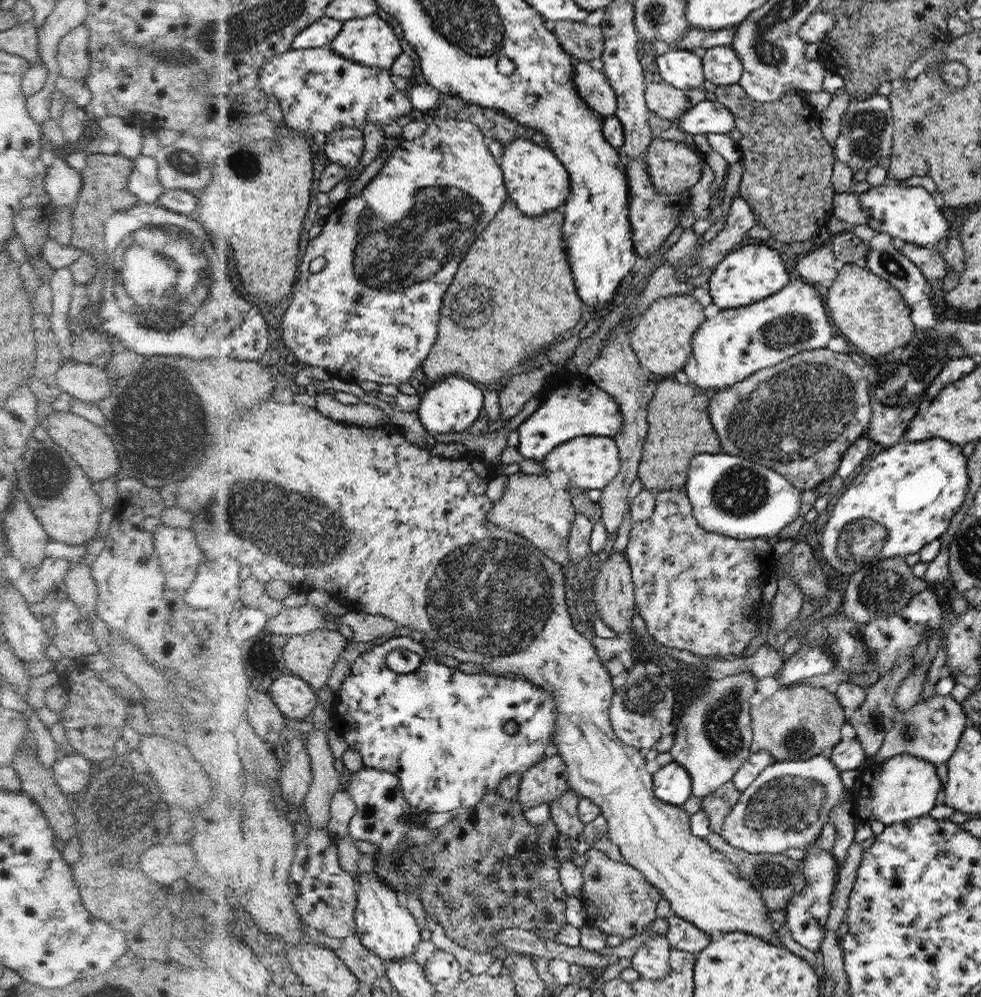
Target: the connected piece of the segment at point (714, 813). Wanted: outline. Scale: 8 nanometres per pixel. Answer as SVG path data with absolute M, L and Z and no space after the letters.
M728 782L713 794L702 798L701 810L708 815L710 830L714 833L722 830L724 819L739 801L740 795L741 792L736 790L734 783Z

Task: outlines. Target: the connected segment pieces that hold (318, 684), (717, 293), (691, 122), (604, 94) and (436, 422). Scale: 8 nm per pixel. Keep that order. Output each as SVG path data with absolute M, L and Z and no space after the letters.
M327 629L310 632L292 637L285 646L287 667L298 677L304 678L310 685L320 690L329 686L330 678L334 676L335 668L348 649L350 641L344 634Z
M742 243L730 253L709 276L709 292L712 302L721 310L738 308L758 303L782 291L790 282L790 276L780 260L780 254L767 245L751 245Z
M703 100L675 118L678 128L691 136L698 134L728 134L735 127L735 116L717 100Z
M587 61L573 64L573 83L579 97L598 114L613 116L617 109L617 98L603 71L595 70Z
M456 376L447 377L442 382L435 383L421 391L423 403L420 409L424 426L433 433L464 432L469 430L472 423L480 416L484 396L482 390L476 388L473 382Z

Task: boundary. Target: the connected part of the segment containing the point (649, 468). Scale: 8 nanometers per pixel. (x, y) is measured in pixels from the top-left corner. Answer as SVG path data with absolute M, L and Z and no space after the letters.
M673 376L655 384L653 397L648 400L648 432L643 444L642 460L638 476L643 488L650 491L683 490L691 459L697 454L723 452L722 442L715 432L710 418L710 390L691 382L678 383Z

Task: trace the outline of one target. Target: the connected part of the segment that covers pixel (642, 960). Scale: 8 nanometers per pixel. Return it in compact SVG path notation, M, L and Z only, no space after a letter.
M654 935L638 947L631 958L631 967L638 971L640 979L660 980L671 971L670 951L667 937Z

